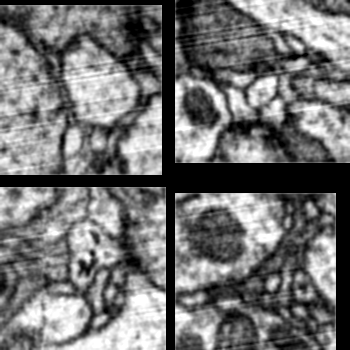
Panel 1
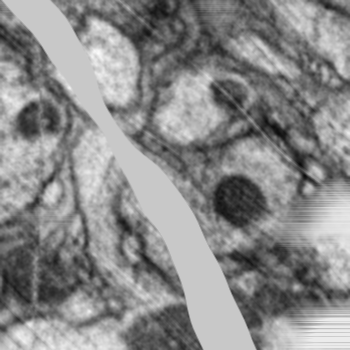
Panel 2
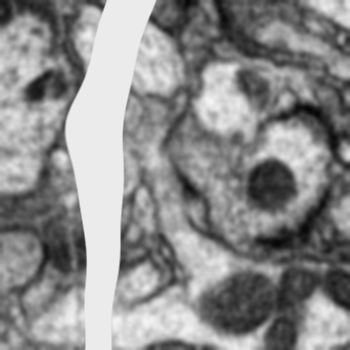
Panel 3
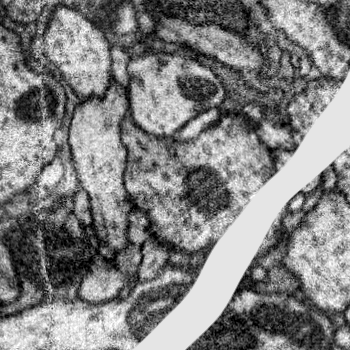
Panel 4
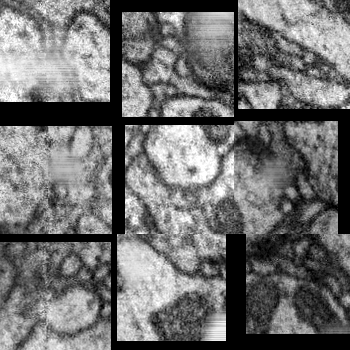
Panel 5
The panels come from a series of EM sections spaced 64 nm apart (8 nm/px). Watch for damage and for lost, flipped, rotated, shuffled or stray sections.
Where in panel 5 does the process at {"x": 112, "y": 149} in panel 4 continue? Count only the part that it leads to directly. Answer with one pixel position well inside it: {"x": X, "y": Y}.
{"x": 200, "y": 331}

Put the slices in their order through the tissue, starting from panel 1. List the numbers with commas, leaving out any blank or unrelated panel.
1, 5, 3, 2, 4

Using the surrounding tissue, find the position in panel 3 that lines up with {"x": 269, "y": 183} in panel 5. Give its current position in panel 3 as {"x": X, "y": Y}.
{"x": 327, "y": 149}

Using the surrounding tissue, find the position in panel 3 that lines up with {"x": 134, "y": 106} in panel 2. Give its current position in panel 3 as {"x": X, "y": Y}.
{"x": 174, "y": 90}

